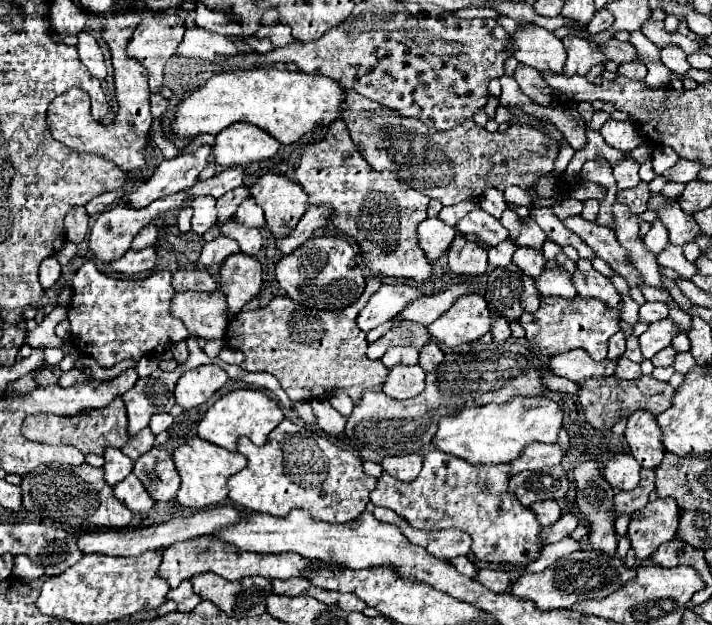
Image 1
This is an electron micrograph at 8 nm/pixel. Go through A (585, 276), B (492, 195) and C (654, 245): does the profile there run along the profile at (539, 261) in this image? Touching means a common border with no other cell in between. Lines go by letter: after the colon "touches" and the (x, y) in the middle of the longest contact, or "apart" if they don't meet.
A: apart
B: apart
C: apart

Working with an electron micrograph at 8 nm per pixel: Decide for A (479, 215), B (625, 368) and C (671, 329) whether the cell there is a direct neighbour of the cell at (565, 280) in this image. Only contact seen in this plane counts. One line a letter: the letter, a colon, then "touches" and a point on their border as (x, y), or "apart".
A: apart
B: apart
C: apart

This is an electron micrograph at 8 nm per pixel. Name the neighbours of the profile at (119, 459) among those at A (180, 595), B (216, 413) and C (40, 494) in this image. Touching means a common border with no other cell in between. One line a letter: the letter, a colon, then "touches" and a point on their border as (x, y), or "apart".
A: apart
B: apart
C: touches (105, 478)

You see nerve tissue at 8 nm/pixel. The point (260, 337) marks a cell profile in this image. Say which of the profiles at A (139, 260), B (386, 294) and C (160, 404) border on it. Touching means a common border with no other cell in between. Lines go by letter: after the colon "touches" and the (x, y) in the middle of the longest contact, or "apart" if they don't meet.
A: apart
B: touches (361, 310)
C: apart

